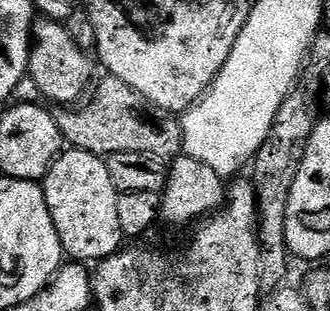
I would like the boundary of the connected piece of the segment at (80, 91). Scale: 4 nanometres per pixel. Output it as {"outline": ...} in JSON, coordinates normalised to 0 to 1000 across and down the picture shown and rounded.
{"outline":[[[109,61],[94,80],[94,125],[94,183],[82,228],[88,257],[106,267],[109,289],[133,309],[127,318],[158,322],[167,341],[236,338],[267,305],[282,270],[279,183],[248,167],[233,135],[221,135],[200,74],[173,64]]]}

